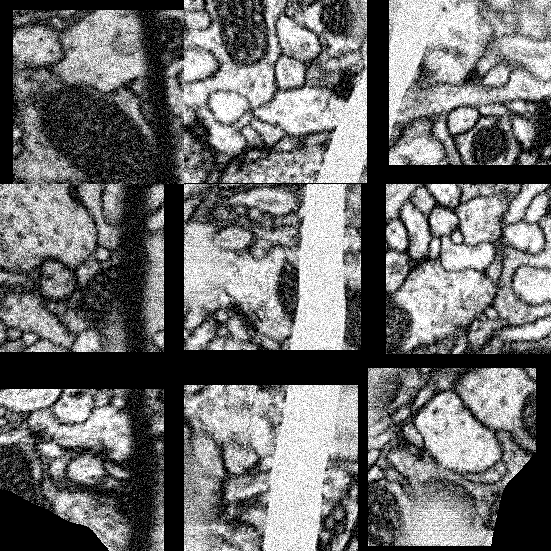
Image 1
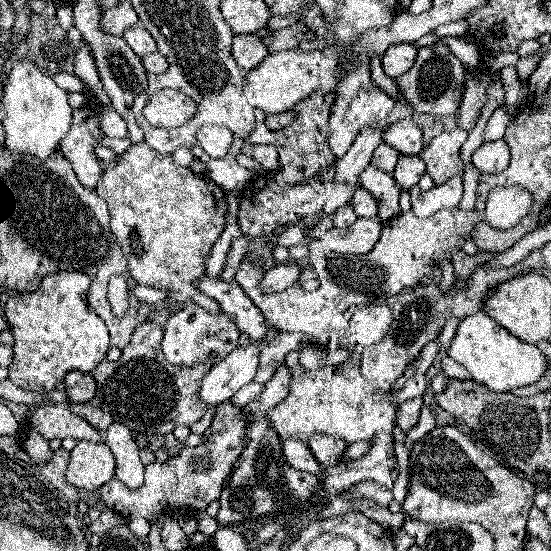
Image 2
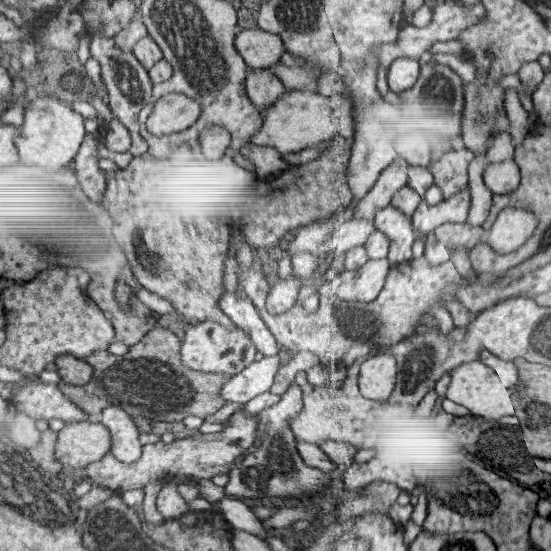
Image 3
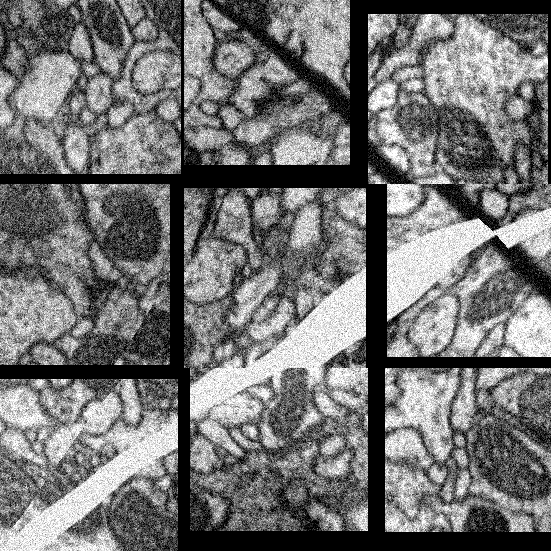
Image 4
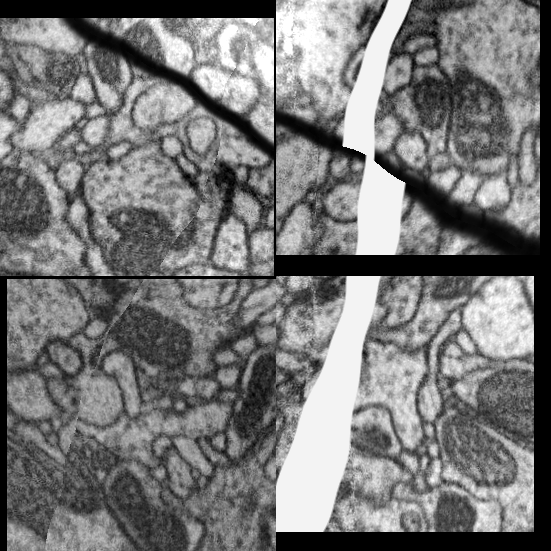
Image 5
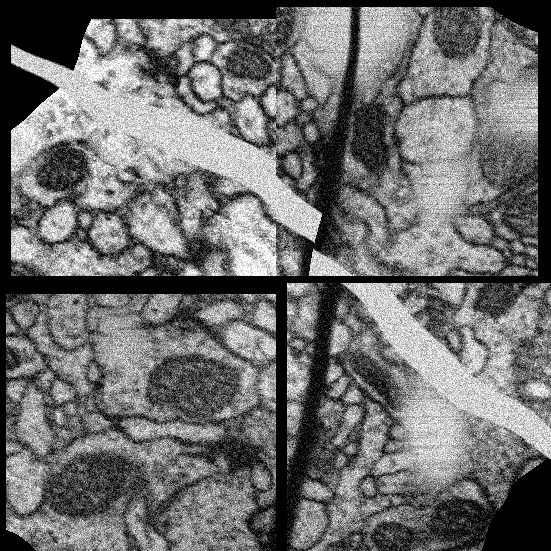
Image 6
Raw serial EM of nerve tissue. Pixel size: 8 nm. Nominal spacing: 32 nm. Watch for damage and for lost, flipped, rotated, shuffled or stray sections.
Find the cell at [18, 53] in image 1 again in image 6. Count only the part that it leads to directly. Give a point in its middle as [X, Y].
[26, 477]

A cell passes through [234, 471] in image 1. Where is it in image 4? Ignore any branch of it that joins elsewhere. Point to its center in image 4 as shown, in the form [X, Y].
[350, 399]

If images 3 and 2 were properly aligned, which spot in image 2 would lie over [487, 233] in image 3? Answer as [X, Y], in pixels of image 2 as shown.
[482, 213]

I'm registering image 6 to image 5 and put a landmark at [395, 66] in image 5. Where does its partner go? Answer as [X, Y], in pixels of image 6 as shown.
[199, 79]

